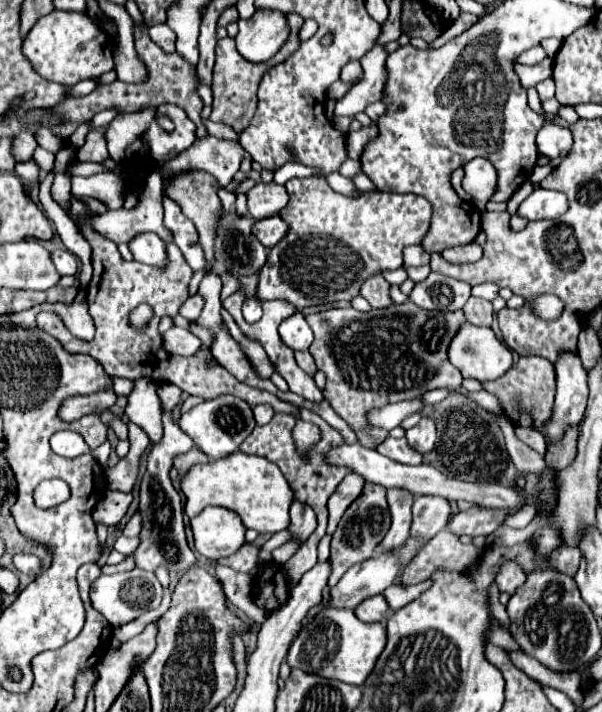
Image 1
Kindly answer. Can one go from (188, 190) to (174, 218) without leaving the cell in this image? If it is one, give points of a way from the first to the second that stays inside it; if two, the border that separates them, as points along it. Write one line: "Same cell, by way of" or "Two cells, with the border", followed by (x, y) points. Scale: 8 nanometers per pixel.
Two cells, with the border (166, 196), (176, 201), (181, 206), (181, 211), (185, 214), (185, 217), (188, 217), (193, 222), (193, 225), (195, 225), (206, 263)

